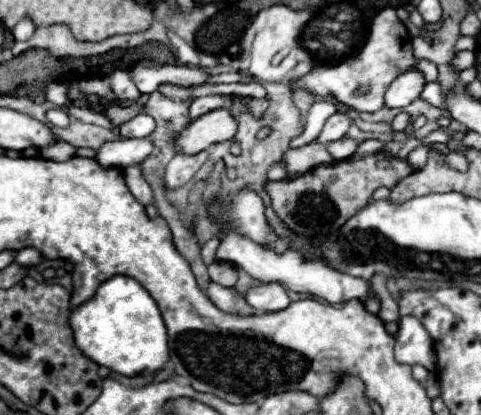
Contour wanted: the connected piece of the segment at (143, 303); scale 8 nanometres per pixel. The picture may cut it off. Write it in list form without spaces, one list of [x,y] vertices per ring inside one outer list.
[[[116,275],[108,281],[104,281],[98,287],[94,299],[86,301],[84,305],[80,305],[78,309],[72,311],[70,325],[74,329],[76,345],[82,349],[82,353],[88,359],[96,361],[98,365],[106,365],[114,373],[120,373],[126,377],[134,377],[140,373],[152,375],[168,363],[168,337],[166,337],[166,325],[160,315],[160,309],[154,303],[154,299],[150,297],[150,293],[132,277]]]

